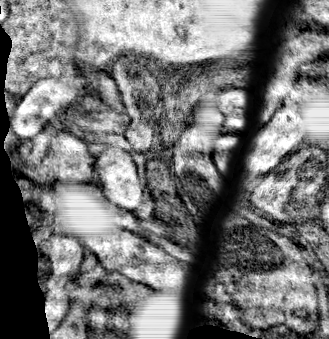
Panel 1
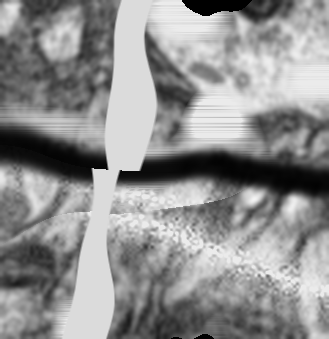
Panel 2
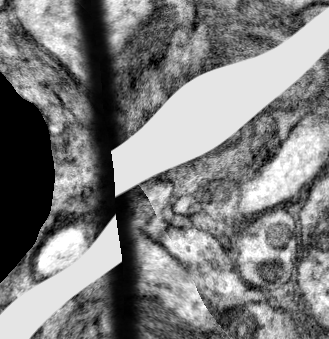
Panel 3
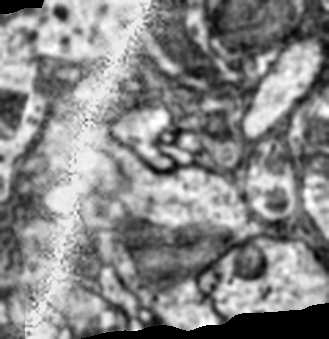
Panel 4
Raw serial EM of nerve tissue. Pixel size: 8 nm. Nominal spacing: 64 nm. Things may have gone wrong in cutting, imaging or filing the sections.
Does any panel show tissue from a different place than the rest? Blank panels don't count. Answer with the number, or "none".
none

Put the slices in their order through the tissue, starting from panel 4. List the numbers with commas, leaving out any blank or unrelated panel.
4, 3, 2, 1

